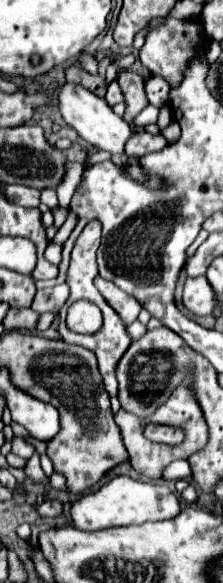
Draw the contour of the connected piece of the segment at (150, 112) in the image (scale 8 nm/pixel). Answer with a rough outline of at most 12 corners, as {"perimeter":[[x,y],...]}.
{"perimeter":[[146,106],[136,116],[136,126],[142,130],[146,124],[158,120],[160,108]]}

